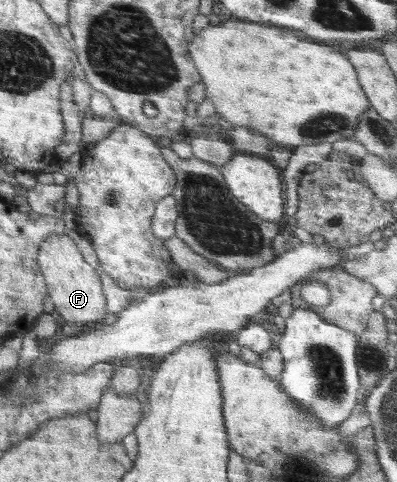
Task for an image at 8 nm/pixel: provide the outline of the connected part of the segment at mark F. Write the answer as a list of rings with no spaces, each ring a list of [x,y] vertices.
[[[55,234],[43,242],[40,252],[39,264],[50,288],[50,298],[63,322],[102,322],[107,313],[102,282],[97,272],[85,262],[75,242],[66,234]]]

